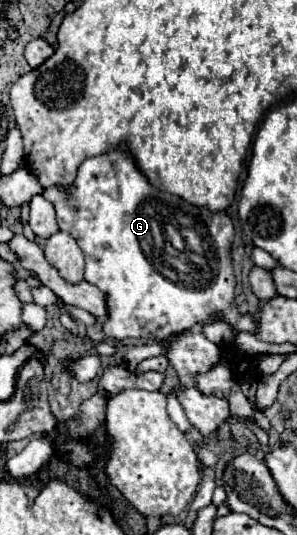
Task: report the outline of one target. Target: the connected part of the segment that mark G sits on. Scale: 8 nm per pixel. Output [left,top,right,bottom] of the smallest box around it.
[42,144,260,340]

